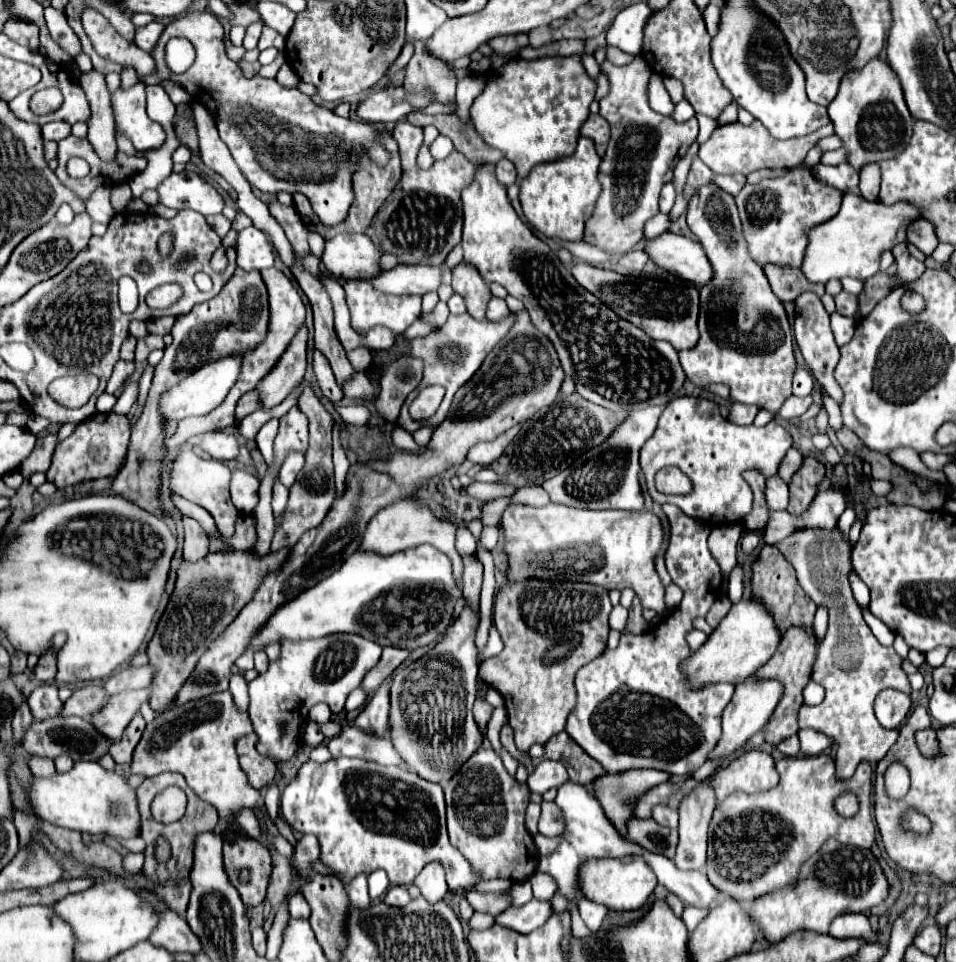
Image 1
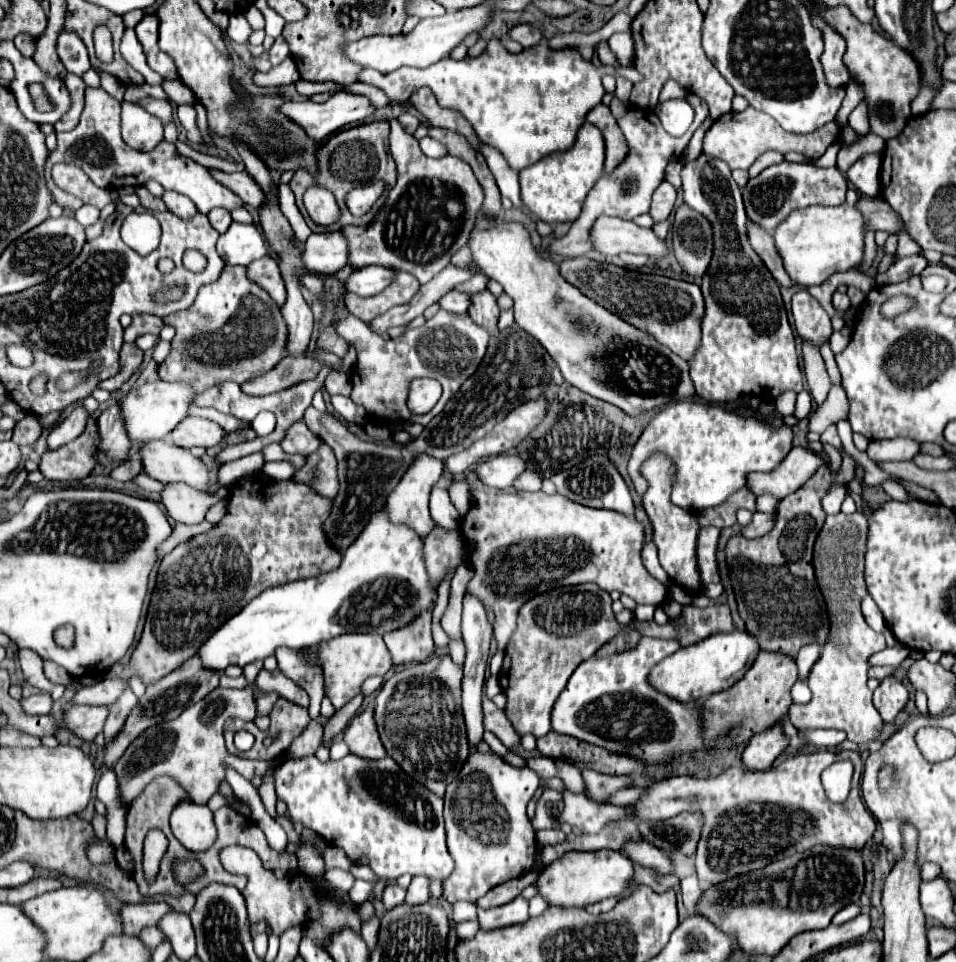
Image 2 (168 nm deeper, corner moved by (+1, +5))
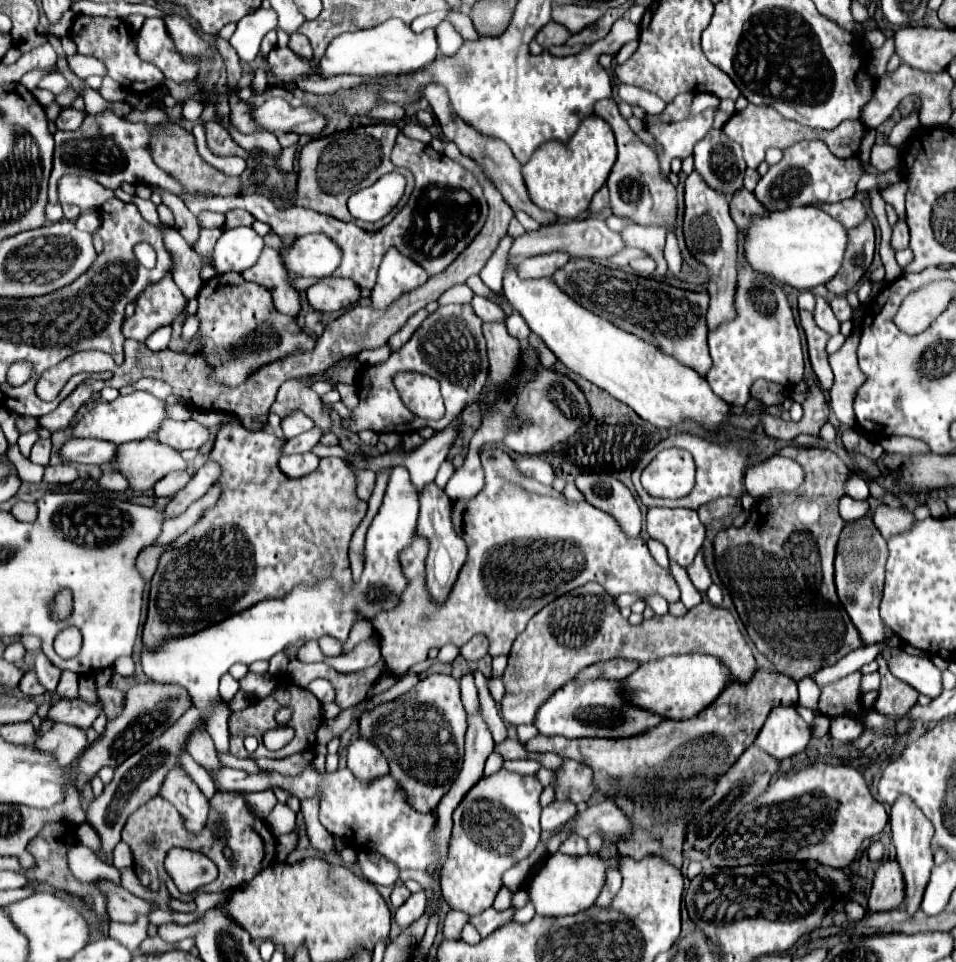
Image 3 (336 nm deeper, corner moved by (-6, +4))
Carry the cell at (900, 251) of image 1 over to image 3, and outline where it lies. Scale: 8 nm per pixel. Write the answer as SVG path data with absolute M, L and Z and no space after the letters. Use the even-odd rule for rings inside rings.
M897 222L893 226L893 238L891 238L891 244L895 250L901 250L901 248L907 248L909 246L909 228L905 222Z

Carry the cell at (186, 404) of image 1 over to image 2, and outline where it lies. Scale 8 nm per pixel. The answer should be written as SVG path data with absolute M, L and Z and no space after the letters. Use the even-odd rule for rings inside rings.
M156 381L156 383L144 383L138 389L132 389L120 397L118 409L120 409L120 419L124 423L126 435L130 441L152 441L152 439L162 439L168 435L184 417L190 399L196 393L186 387L186 383L166 383L166 381Z

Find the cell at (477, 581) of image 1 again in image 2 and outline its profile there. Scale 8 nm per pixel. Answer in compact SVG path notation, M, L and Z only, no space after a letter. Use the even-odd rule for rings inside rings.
M464 595L462 637L464 637L464 645L466 645L466 663L464 663L464 679L462 679L462 713L464 713L464 721L466 721L470 753L474 753L484 735L484 725L482 725L484 715L482 715L480 697L482 697L482 689L484 689L484 675L486 675L484 671L486 671L486 663L488 663L488 649L492 643L492 625L486 619L486 609L472 595Z

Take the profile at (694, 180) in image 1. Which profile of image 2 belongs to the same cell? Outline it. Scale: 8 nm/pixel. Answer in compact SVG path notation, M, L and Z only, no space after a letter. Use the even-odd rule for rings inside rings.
M698 127L684 151L684 161L694 161L702 153L702 139L704 139L704 127Z

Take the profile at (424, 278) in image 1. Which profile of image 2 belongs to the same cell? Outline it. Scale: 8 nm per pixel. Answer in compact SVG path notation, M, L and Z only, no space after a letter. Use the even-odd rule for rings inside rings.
M370 265L370 267L362 267L352 271L352 275L346 279L344 287L350 293L356 293L360 297L370 297L380 293L390 279L394 277L390 267L378 267L378 265Z

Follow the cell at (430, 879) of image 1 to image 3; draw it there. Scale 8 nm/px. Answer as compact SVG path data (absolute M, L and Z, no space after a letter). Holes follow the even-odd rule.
M419 890L419 892L411 894L409 900L407 900L401 908L397 908L395 920L397 920L397 924L399 924L401 928L407 928L407 926L411 926L419 916L423 916L425 908L427 908L427 892L425 892L425 890Z

